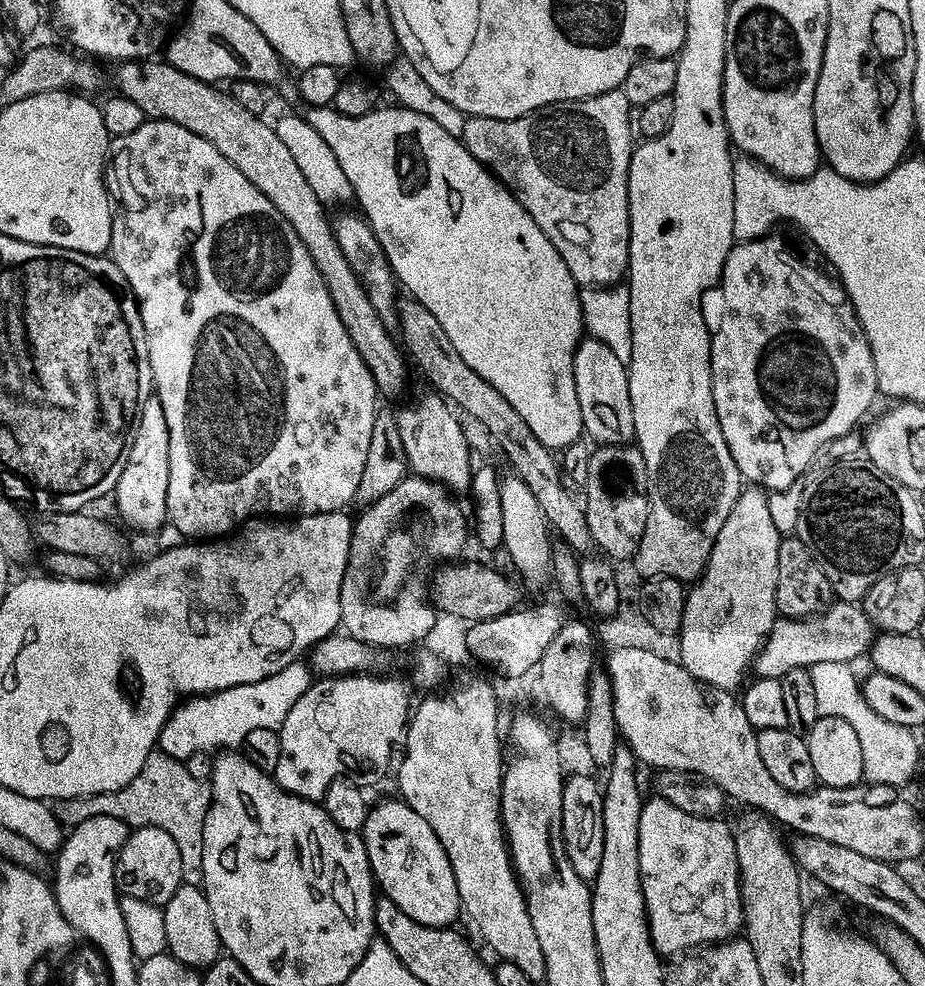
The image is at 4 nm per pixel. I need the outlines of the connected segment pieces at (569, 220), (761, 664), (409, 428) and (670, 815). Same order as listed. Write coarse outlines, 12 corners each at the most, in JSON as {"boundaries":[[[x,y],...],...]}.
{"boundaries":[[[622,90],[462,137],[577,285],[628,270]],[[856,602],[777,619],[757,677],[856,662],[874,625]],[[446,398],[396,412],[409,471],[471,489],[470,444]],[[640,805],[637,856],[661,957],[744,922],[733,829]]]}

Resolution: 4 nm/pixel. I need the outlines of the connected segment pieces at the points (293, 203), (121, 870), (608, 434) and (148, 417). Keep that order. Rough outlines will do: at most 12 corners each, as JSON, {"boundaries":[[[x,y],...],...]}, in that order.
{"boundaries":[[[164,58],[115,65],[150,120],[206,138],[294,226],[377,389],[406,356],[263,115]],[[166,830],[128,833],[112,879],[120,896],[168,904],[182,854]],[[581,339],[574,390],[584,432],[602,444],[636,439],[626,365]],[[153,394],[114,489],[121,518],[156,532],[168,518],[170,430]]]}

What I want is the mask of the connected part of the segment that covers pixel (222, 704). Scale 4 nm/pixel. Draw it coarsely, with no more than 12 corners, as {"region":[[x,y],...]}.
{"region":[[297,662],[258,682],[181,699],[159,751],[239,749],[279,730],[314,676]]}

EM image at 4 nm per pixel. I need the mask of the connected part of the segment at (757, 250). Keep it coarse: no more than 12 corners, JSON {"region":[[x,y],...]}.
{"region":[[733,243],[712,393],[780,492],[878,397],[844,285]]}

